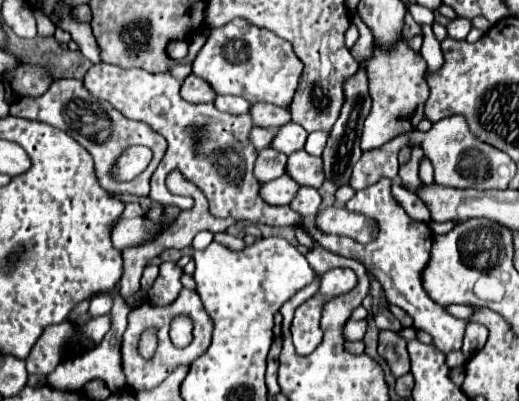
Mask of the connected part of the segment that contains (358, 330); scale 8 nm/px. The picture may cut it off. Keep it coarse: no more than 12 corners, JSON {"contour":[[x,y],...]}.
{"contour":[[366,320],[346,322],[344,338],[362,340]]}

